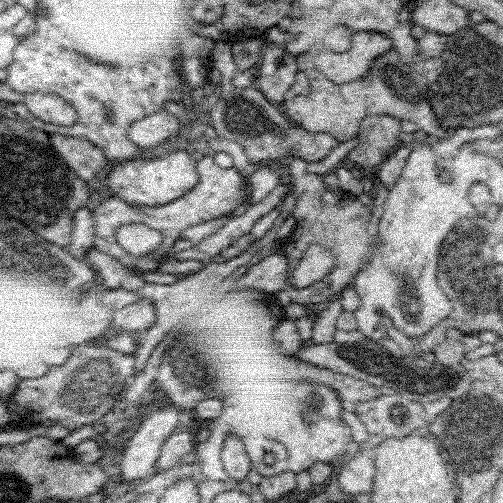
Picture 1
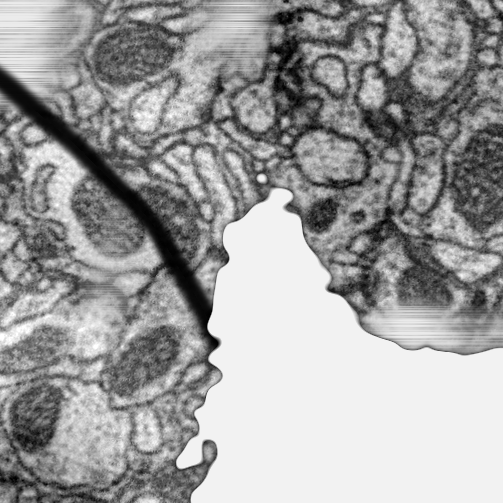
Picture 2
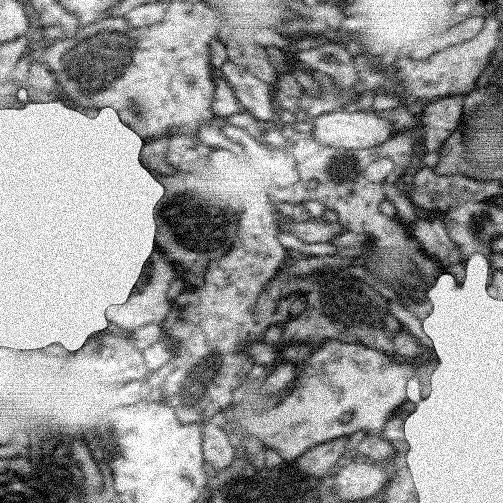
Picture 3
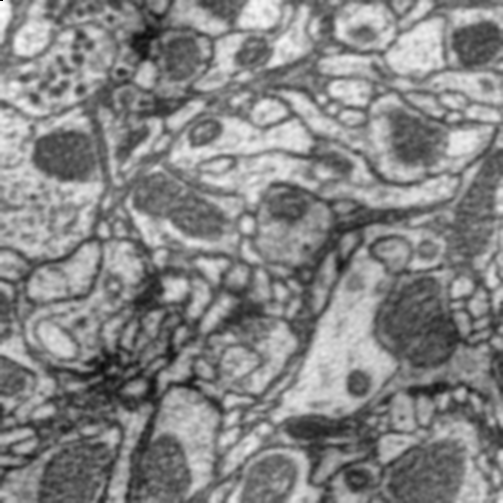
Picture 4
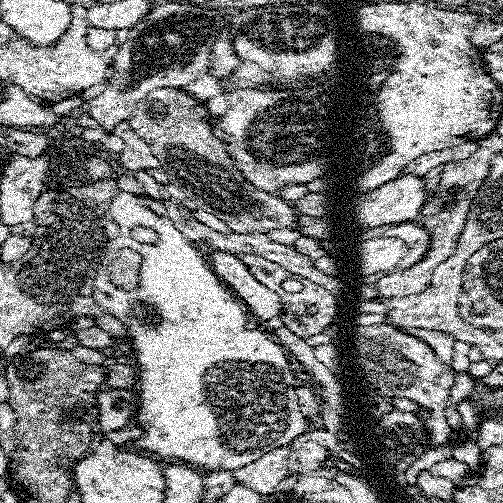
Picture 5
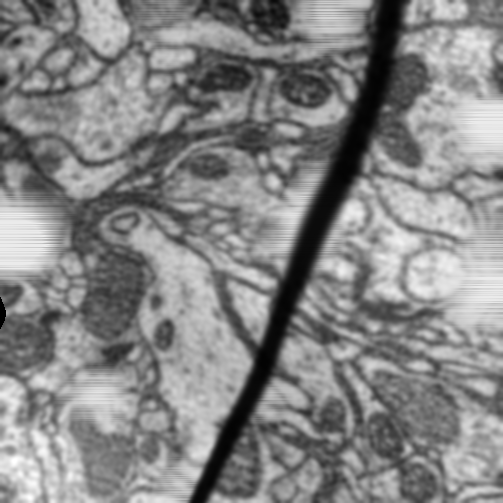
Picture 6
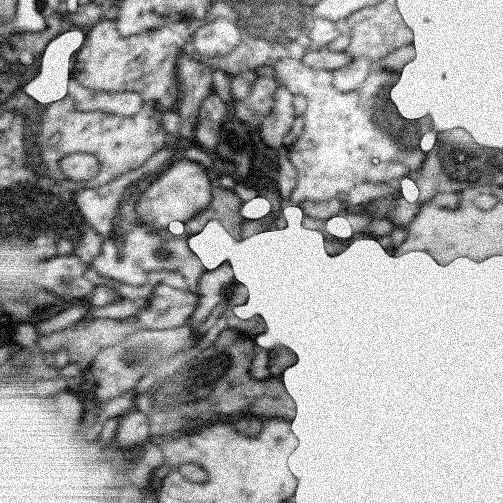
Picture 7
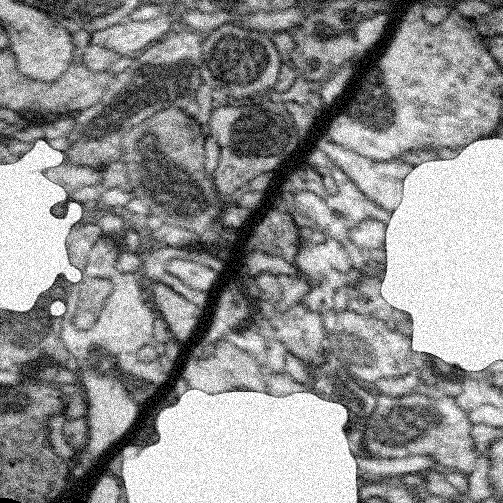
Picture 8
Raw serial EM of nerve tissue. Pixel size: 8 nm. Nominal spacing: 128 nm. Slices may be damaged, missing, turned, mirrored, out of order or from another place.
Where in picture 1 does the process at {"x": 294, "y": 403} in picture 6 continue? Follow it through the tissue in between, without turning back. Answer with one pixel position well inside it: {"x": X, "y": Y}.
{"x": 304, "y": 326}

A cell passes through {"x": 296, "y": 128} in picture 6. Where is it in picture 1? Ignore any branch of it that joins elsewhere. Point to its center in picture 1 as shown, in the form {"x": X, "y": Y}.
{"x": 302, "y": 87}

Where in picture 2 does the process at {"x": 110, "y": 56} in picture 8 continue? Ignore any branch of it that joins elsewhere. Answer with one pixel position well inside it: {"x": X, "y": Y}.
{"x": 70, "y": 78}

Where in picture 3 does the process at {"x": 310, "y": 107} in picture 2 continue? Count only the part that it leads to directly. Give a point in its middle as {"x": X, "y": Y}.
{"x": 315, "y": 106}

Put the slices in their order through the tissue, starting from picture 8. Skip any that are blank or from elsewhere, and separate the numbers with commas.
8, 5, 6, 4, 1, 7, 3, 2

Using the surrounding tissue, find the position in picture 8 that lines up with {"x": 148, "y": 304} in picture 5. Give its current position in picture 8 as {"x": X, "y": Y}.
{"x": 90, "y": 334}

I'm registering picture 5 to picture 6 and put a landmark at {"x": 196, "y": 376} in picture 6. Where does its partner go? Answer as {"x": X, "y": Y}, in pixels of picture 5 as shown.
{"x": 190, "y": 336}

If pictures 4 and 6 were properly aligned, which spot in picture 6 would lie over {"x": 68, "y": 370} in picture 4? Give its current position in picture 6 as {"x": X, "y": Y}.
{"x": 428, "y": 305}

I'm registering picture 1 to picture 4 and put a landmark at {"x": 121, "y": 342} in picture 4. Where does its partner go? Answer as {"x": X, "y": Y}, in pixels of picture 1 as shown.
{"x": 181, "y": 253}

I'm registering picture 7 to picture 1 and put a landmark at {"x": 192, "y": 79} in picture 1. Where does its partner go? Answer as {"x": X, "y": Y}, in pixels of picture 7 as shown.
{"x": 200, "y": 103}

